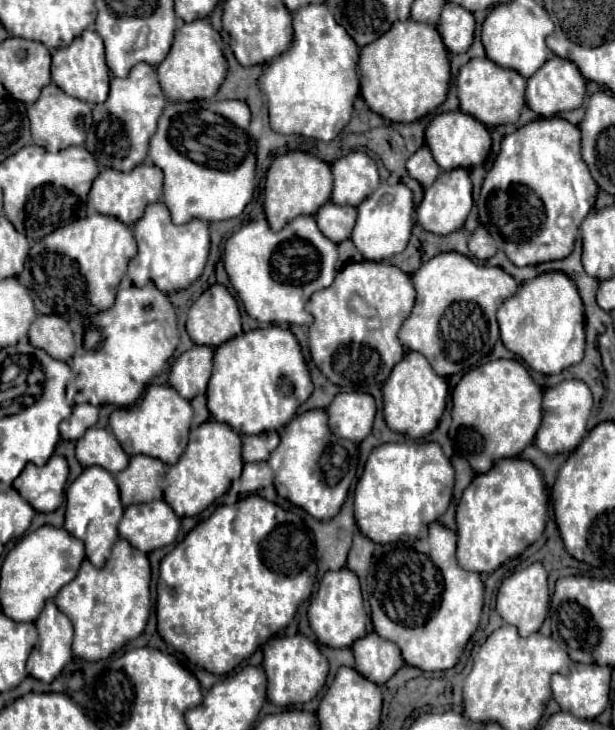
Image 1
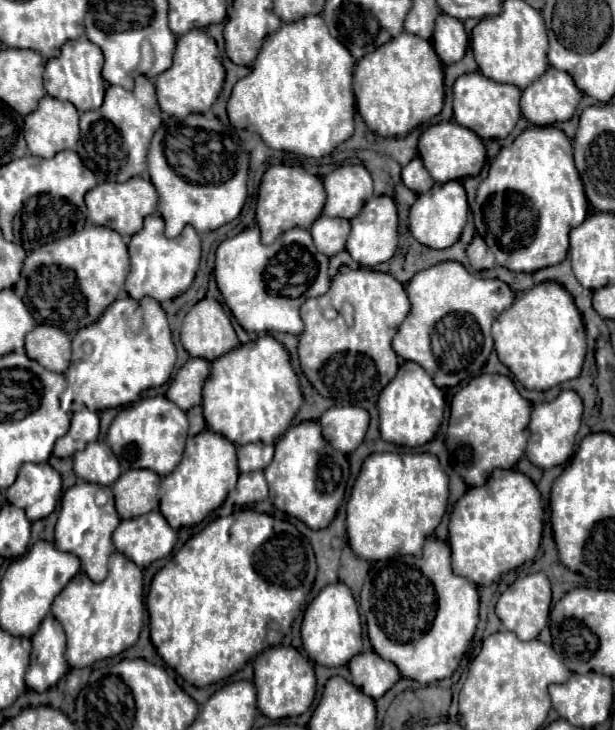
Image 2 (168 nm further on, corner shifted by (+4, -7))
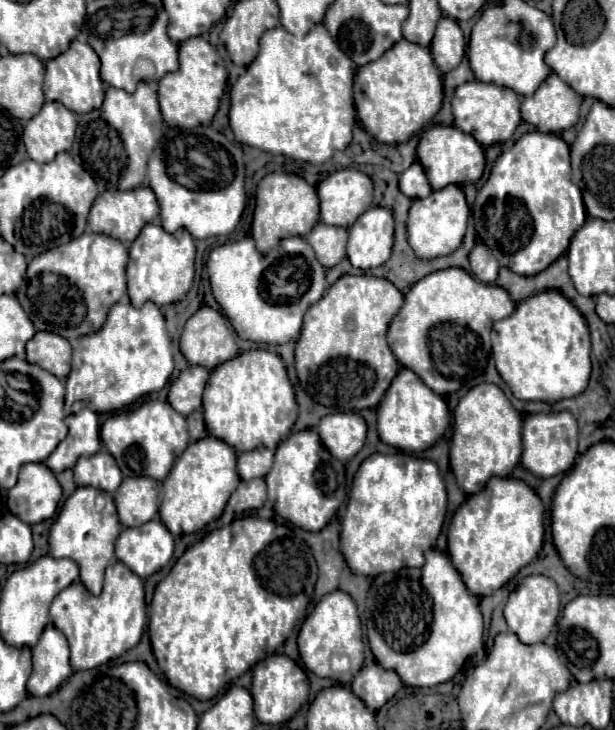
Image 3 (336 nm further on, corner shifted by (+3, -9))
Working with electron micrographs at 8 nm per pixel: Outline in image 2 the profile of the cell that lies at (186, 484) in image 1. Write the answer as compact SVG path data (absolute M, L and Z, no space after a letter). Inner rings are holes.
M203 430L187 440L185 454L177 468L161 480L161 514L179 530L183 526L195 526L205 520L209 512L219 508L227 494L235 488L239 478L235 446L211 430Z

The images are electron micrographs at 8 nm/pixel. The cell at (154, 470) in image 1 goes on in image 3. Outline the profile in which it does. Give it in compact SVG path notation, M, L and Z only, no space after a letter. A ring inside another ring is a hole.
M148 476L124 478L114 492L118 518L124 526L142 526L158 514L158 482Z

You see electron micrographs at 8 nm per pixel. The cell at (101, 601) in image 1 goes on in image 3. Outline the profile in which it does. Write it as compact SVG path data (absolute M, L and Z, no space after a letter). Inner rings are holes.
M114 562L108 566L106 570L106 578L104 578L104 590L100 596L94 596L86 590L86 586L82 582L72 582L72 586L64 588L52 602L50 606L50 618L54 622L54 626L68 638L70 644L70 662L74 670L90 670L96 668L108 660L114 660L118 656L122 656L126 650L134 648L140 642L144 624L146 624L146 602L144 602L144 586L142 580L130 570L126 568L122 562Z

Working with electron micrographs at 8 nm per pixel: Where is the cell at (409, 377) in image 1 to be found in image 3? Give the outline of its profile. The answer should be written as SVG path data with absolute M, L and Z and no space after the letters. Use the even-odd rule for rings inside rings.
M400 370L392 380L388 394L378 404L378 436L382 442L404 450L404 452L422 452L436 444L436 440L450 426L451 414L446 399L424 386L420 376L414 370Z

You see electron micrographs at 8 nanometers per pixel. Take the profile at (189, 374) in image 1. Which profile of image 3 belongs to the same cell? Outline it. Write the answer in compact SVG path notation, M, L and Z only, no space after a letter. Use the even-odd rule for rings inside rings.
M188 366L180 372L180 376L172 382L168 402L172 408L184 416L202 408L202 390L206 386L210 372L204 366Z

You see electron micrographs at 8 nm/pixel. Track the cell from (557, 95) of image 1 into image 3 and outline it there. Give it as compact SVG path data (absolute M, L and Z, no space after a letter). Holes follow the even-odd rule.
M550 74L532 96L522 100L522 120L534 124L540 132L562 132L578 122L580 104L582 96L576 94L566 82L560 82L556 74Z

